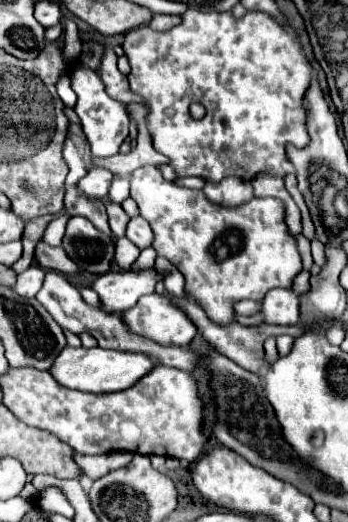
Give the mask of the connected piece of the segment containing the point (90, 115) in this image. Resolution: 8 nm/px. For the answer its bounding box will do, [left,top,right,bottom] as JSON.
[70,66,130,158]

